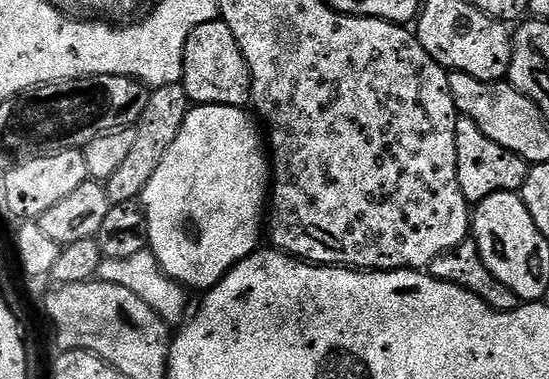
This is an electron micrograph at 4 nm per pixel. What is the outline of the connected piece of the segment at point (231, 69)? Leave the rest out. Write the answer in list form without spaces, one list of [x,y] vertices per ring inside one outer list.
[[[216,18],[197,26],[185,42],[183,78],[181,81],[188,101],[192,105],[212,104],[246,109],[251,104],[251,71],[233,38],[233,30]]]

